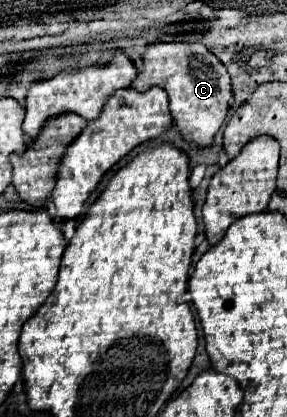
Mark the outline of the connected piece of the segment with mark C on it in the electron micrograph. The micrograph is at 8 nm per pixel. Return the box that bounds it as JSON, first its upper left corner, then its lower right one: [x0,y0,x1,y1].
[133,43,233,149]

